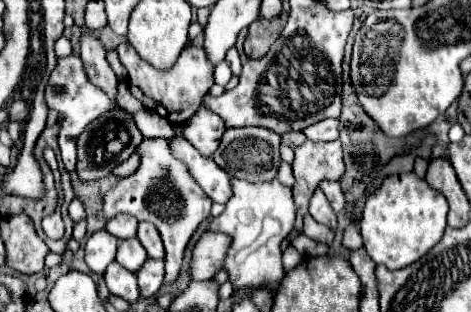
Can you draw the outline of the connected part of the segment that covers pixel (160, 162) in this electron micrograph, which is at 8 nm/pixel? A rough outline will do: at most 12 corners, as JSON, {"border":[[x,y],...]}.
{"border":[[143,139],[139,169],[103,195],[103,215],[153,223],[165,279],[213,201],[167,139]]}

